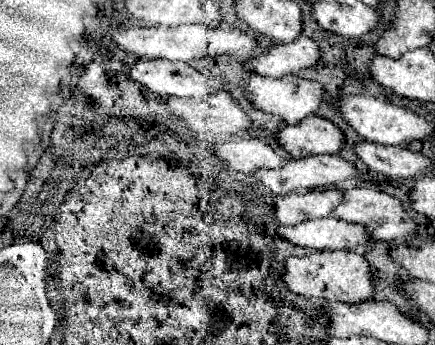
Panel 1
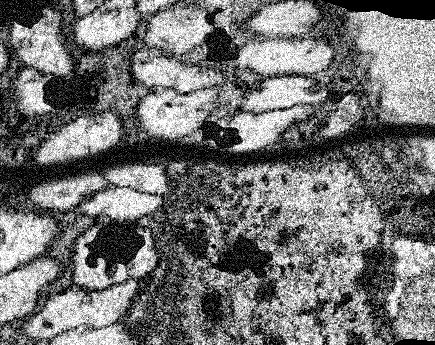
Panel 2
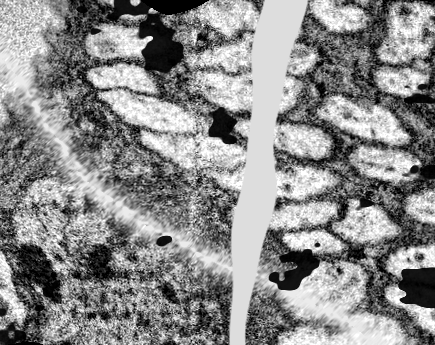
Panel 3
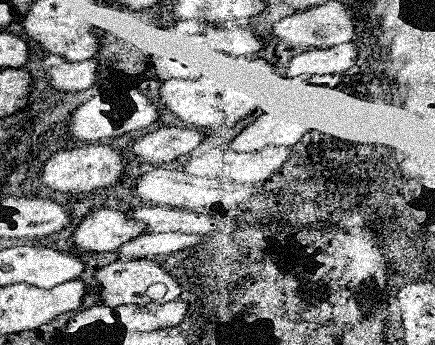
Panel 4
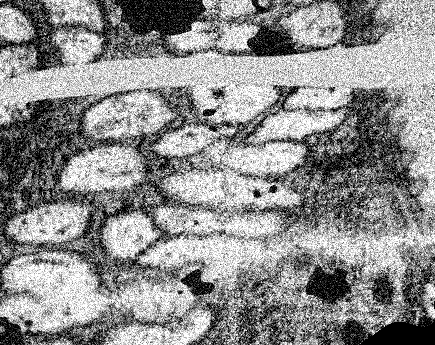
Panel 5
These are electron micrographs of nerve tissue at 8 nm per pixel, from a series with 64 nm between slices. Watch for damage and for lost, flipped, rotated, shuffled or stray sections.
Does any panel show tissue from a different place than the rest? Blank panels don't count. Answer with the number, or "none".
none

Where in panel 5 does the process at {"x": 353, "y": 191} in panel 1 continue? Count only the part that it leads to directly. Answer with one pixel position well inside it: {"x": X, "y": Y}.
{"x": 125, "y": 236}

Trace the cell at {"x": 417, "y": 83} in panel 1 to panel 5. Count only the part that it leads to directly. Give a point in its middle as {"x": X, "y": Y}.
{"x": 77, "y": 48}

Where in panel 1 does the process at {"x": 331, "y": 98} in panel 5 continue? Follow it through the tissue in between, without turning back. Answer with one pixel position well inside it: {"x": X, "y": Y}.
{"x": 168, "y": 78}

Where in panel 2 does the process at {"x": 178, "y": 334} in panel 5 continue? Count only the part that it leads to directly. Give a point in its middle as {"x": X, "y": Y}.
{"x": 67, "y": 310}

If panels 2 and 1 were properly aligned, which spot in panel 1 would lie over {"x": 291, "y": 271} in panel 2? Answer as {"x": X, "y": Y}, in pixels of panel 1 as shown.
{"x": 141, "y": 283}

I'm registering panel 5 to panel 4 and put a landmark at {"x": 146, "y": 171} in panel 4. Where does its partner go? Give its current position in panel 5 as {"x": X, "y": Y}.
{"x": 147, "y": 170}

